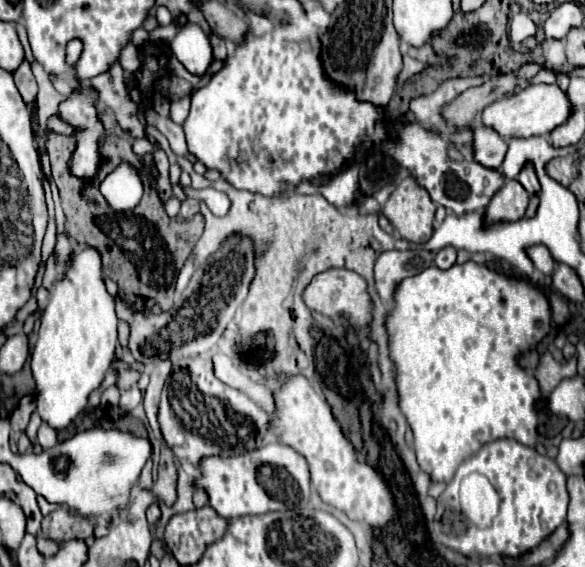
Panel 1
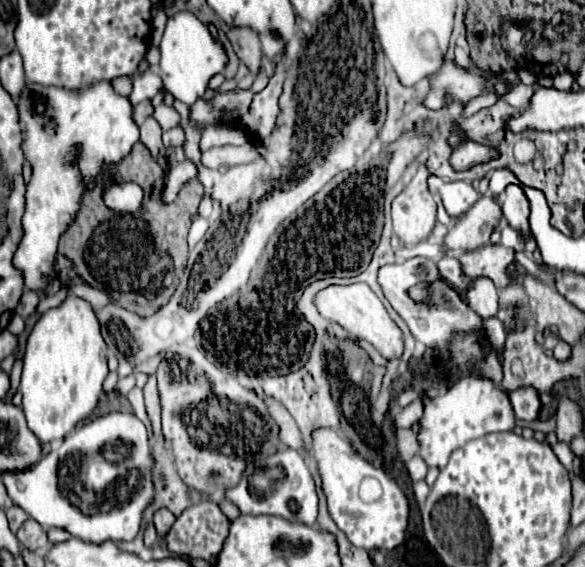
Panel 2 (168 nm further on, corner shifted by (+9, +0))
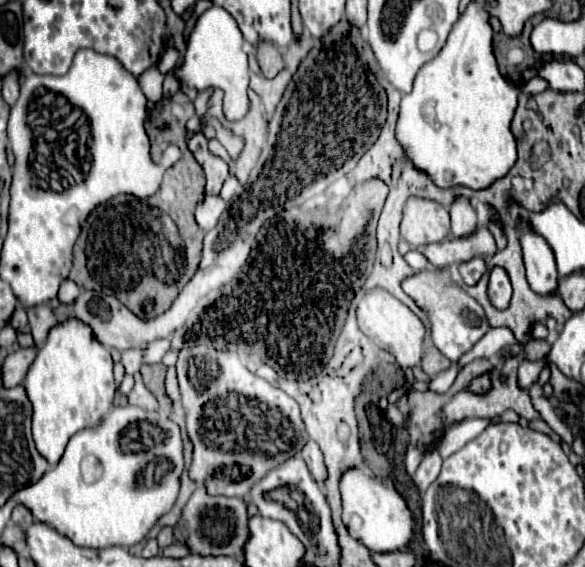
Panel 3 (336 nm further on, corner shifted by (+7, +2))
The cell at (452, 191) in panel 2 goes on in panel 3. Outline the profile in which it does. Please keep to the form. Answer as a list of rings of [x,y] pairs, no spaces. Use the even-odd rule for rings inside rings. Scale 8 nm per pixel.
[[[457,196],[449,208],[449,214],[451,214],[453,236],[467,236],[477,228],[477,214],[469,198]]]

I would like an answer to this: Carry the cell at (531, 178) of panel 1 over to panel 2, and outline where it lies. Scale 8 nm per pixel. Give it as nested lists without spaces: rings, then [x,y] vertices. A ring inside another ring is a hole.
[[[507,186],[507,190],[501,196],[501,210],[509,226],[515,228],[521,242],[527,242],[531,238],[529,230],[529,202],[519,186]]]

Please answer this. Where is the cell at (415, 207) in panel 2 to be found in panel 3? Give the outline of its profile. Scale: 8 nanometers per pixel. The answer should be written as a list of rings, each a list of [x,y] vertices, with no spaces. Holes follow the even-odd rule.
[[[409,198],[403,208],[401,234],[413,246],[425,246],[449,236],[449,212],[435,200]]]

